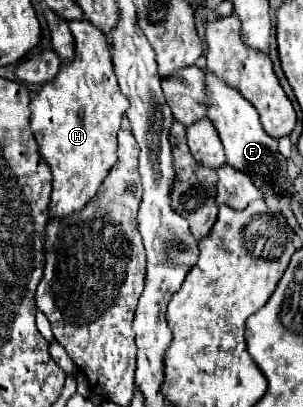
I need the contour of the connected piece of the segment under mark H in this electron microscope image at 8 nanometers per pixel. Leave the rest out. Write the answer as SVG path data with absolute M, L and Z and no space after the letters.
M90 21L70 23L76 41L76 59L64 63L54 81L30 103L30 127L40 149L40 157L52 171L52 197L48 205L50 219L68 217L96 197L104 177L116 163L116 133L128 101L120 91L112 69L112 57L106 37Z

